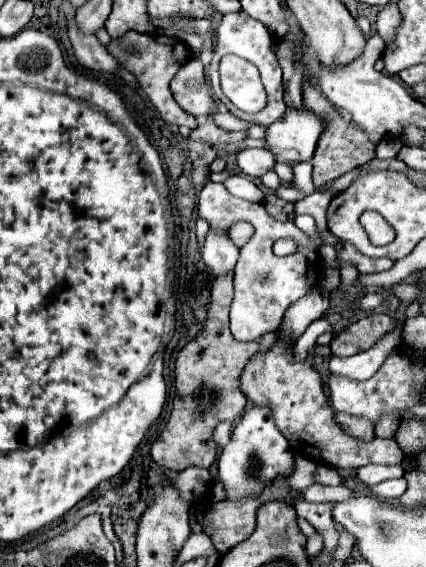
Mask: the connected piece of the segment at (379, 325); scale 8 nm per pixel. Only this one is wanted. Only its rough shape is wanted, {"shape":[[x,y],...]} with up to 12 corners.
{"shape":[[372,313],[332,343],[332,355],[350,357],[374,347],[396,321]]}

